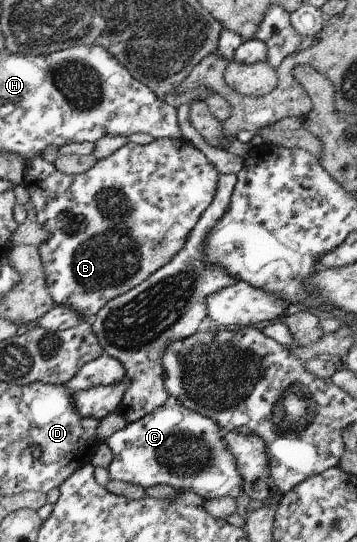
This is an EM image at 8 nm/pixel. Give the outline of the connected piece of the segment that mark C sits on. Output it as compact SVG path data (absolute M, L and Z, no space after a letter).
M182 404L160 406L147 417L133 421L123 430L108 436L105 443L113 450L113 460L108 466L111 479L139 485L144 489L157 484L167 484L174 490L191 490L205 499L219 496L235 498L244 490L243 475L237 466L236 455L228 449L223 430L212 418L207 418Z

